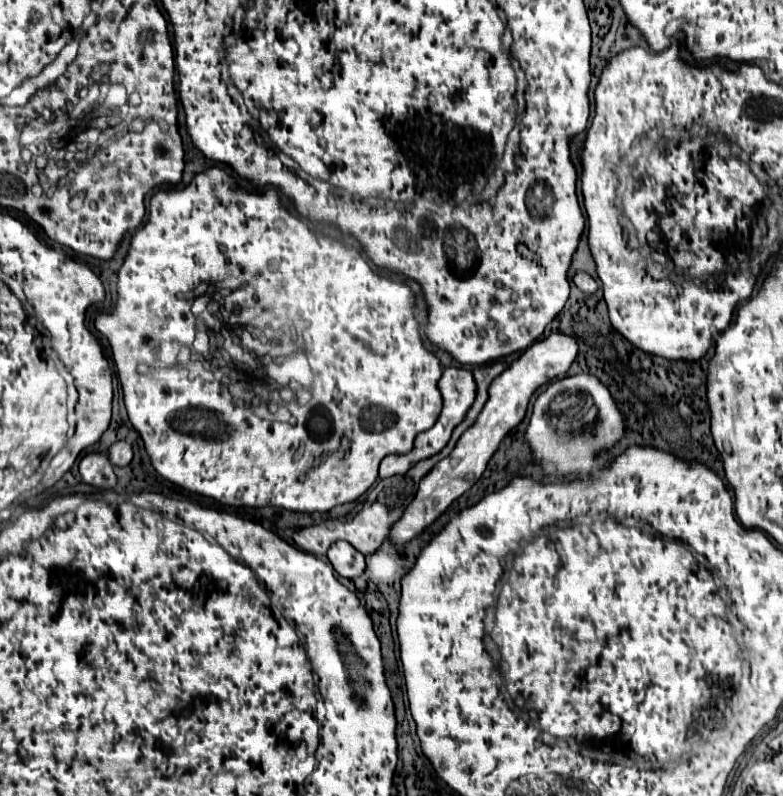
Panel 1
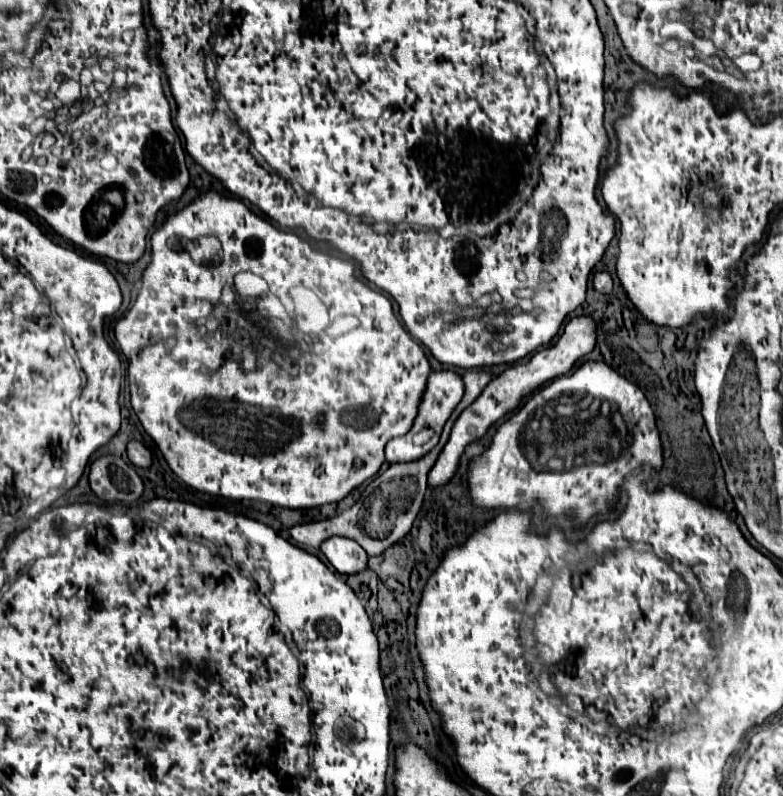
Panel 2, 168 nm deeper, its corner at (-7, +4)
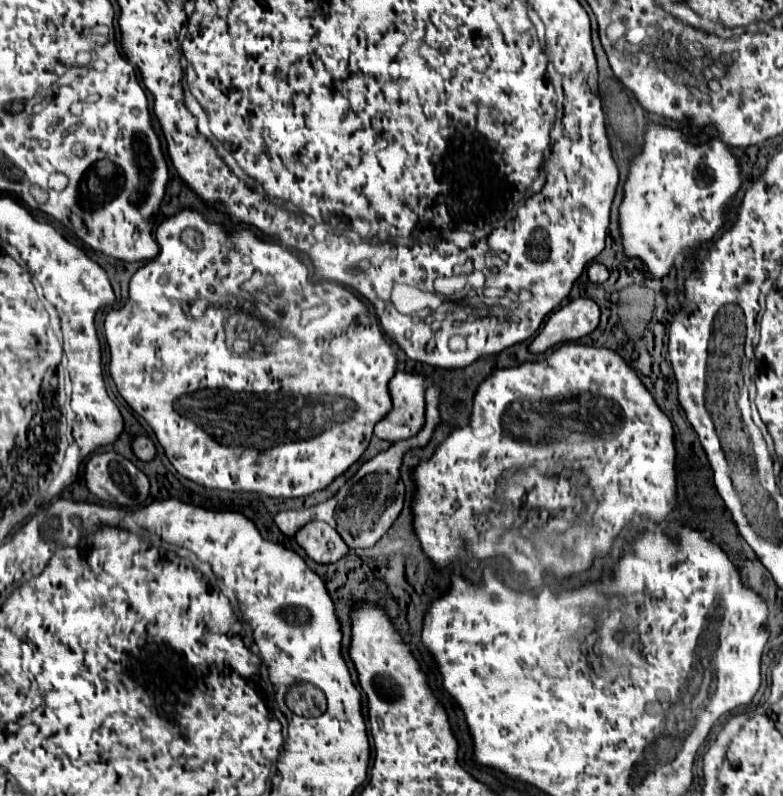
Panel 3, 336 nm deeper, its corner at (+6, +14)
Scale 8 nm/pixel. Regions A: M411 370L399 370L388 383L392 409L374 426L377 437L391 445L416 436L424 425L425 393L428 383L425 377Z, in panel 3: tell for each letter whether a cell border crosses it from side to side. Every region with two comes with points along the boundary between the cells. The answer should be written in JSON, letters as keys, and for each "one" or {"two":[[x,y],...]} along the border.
{"A":"one"}

